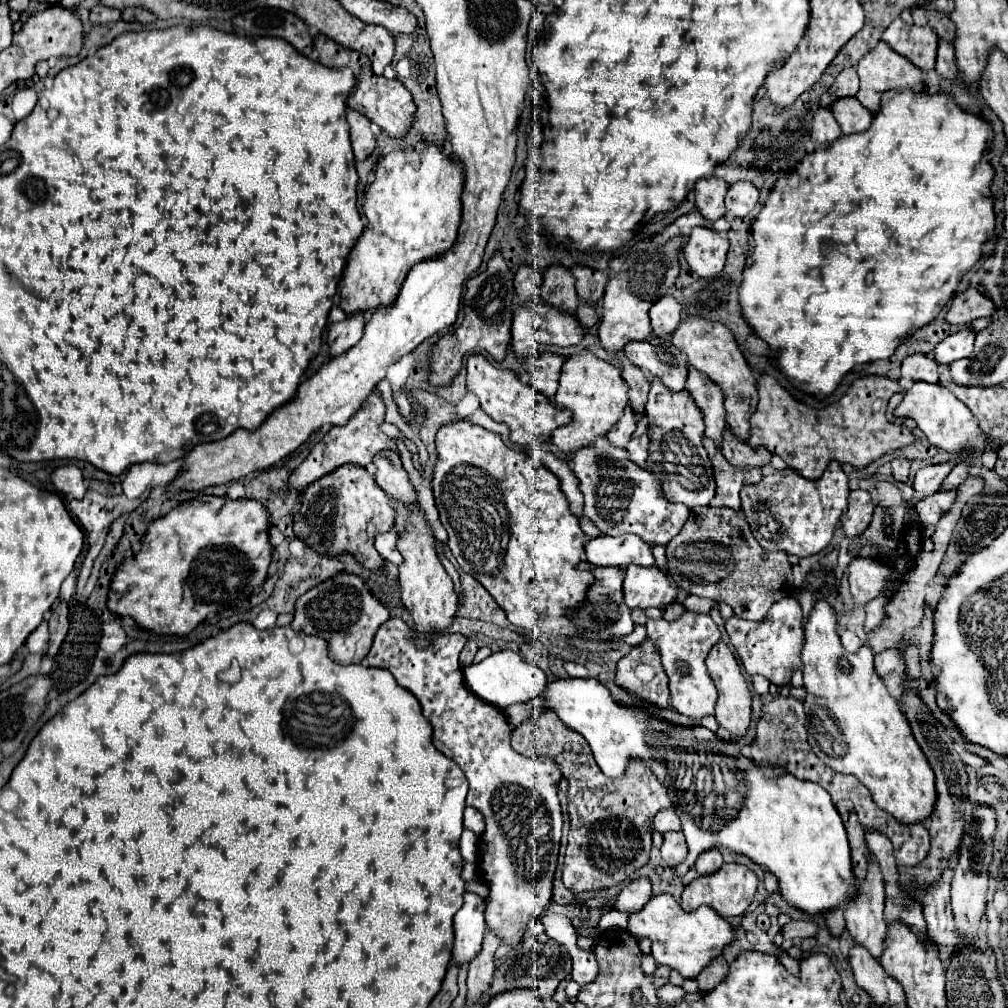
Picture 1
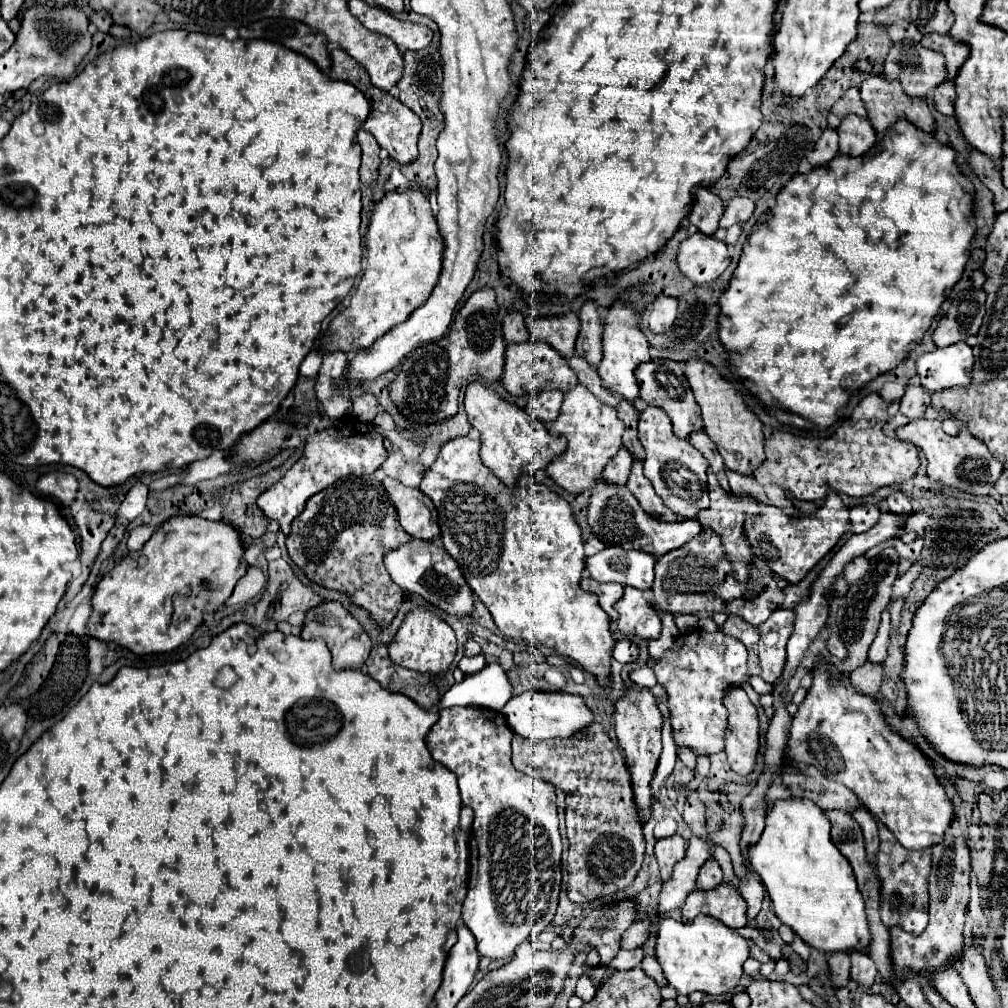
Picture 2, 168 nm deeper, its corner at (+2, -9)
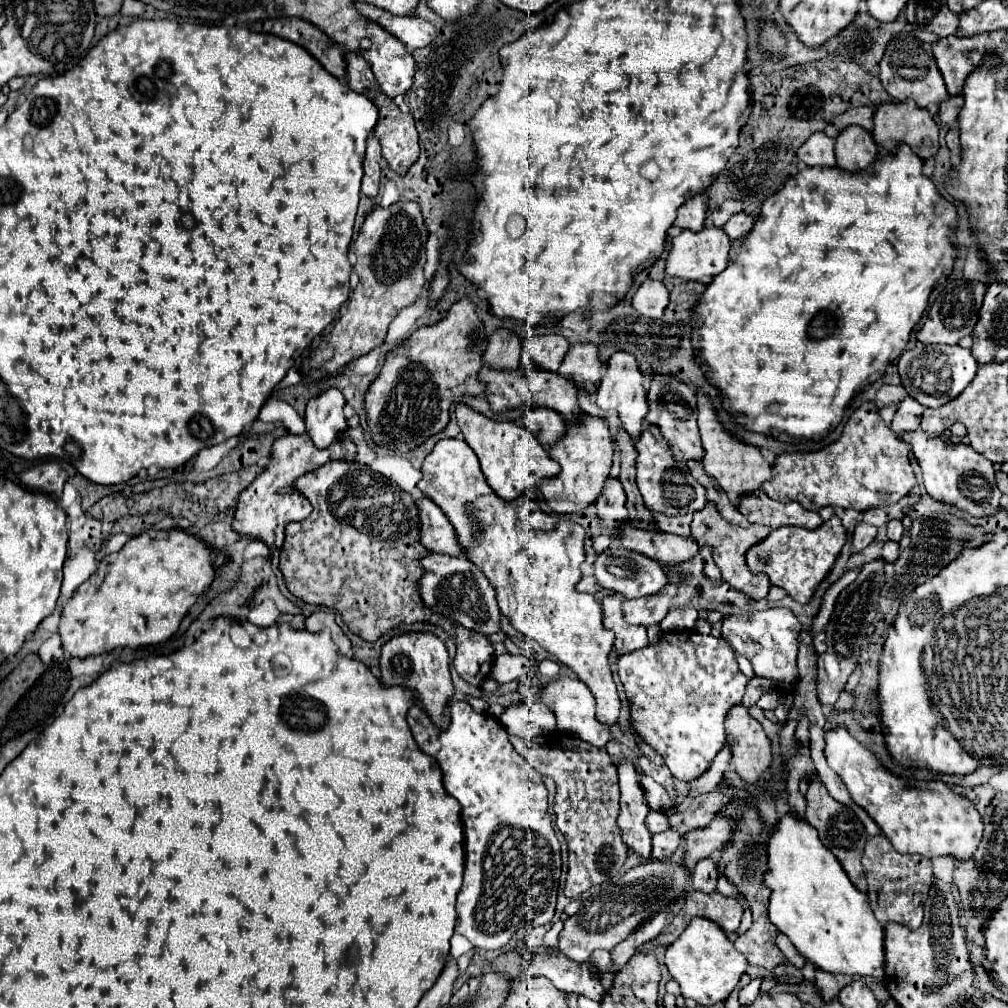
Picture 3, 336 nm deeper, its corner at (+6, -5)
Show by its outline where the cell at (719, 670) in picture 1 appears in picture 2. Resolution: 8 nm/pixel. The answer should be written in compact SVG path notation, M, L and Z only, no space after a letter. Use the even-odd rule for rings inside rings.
M729 690L725 696L729 710L729 728L725 736L725 752L733 772L747 776L753 772L759 752L757 708L749 702L745 690Z

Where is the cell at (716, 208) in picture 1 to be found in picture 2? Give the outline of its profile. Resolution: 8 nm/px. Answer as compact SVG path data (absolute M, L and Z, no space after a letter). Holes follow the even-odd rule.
M699 188L687 218L699 232L713 236L713 232L719 228L721 214L723 214L721 198L715 196L709 188Z

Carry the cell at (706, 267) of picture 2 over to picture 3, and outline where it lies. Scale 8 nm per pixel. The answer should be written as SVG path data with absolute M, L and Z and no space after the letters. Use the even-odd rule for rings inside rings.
M703 228L701 232L683 230L679 236L673 238L673 248L667 256L667 274L677 276L683 280L705 280L715 276L727 268L729 262L729 238L721 228Z

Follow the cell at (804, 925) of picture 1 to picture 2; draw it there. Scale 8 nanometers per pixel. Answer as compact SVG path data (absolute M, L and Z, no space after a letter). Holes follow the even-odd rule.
M697 916L691 924L675 922L673 918L661 918L657 928L657 962L661 964L669 984L679 994L703 992L721 996L739 986L743 974L743 962L749 958L749 946L753 942L741 938L735 930L729 930L713 916Z

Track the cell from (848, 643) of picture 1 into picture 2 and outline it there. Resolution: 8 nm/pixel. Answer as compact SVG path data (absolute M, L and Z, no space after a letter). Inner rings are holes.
M831 634L831 636L829 636L829 640L827 640L827 648L829 648L831 656L835 656L837 660L845 660L847 650L845 650L845 644L839 640L839 636Z

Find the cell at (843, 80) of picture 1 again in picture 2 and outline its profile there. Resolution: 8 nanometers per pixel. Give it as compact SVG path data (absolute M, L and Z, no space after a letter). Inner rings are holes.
M857 88L847 90L845 96L835 102L835 106L833 106L831 112L829 112L827 126L829 126L829 128L837 128L839 122L841 122L847 114L857 114L857 116L863 116L863 118L867 116L867 110L865 110L865 106L863 106L863 100L861 100Z

